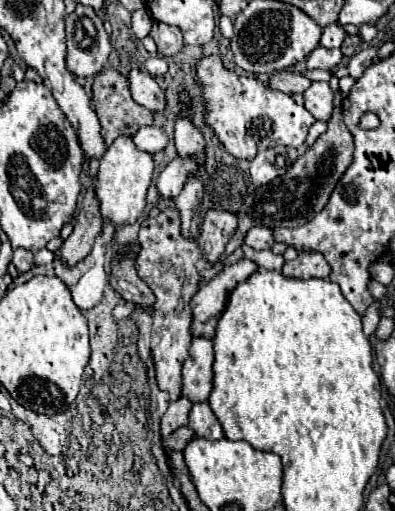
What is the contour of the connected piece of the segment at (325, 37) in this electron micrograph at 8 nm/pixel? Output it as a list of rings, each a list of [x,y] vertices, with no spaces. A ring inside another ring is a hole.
[[[334,22],[334,24],[330,24],[330,26],[324,28],[320,44],[326,46],[326,48],[340,48],[340,44],[344,42],[346,36],[348,36],[348,32],[344,30],[344,26],[340,22]]]

